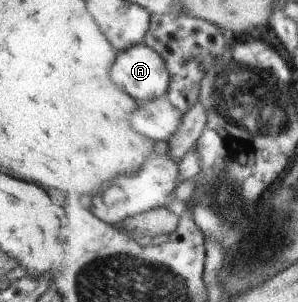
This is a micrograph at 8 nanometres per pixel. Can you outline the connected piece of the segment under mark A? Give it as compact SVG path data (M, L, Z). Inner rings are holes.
M144 43L119 51L111 76L124 92L142 103L168 96L172 87L165 60Z

